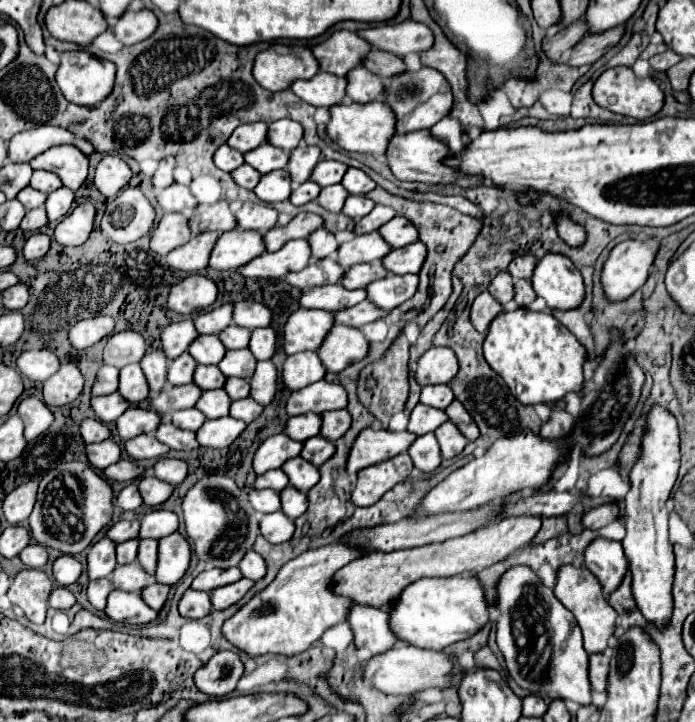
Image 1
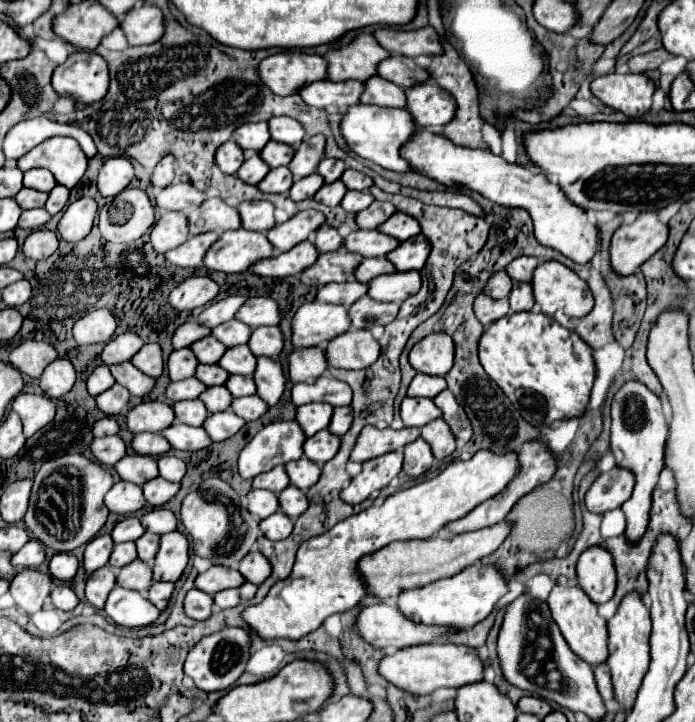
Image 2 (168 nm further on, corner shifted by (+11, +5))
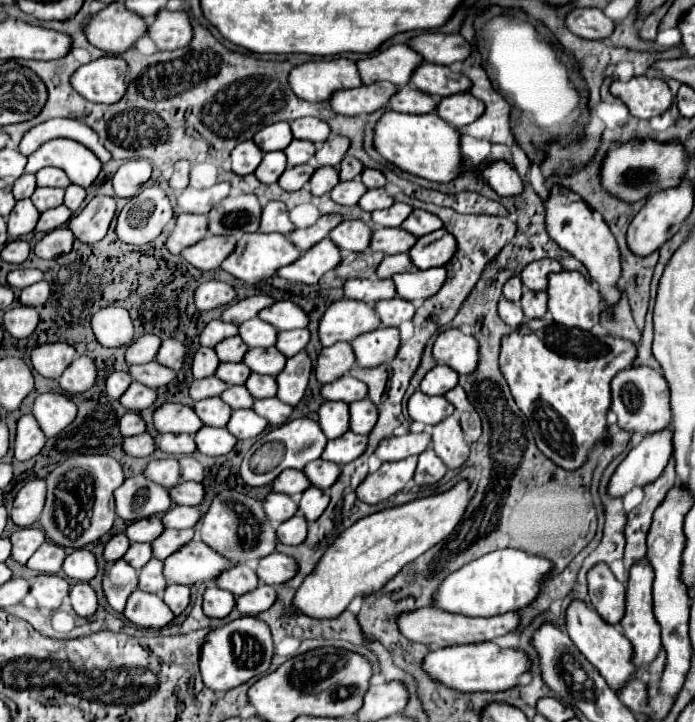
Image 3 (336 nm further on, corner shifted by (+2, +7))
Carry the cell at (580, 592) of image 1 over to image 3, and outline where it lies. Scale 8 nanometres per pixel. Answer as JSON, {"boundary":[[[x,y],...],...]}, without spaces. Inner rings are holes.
{"boundary":[[[572,601],[566,611],[566,629],[572,639],[572,643],[578,647],[578,651],[598,669],[598,673],[606,679],[608,687],[612,691],[620,691],[634,675],[636,665],[632,663],[632,645],[628,639],[616,629],[614,625],[608,625],[588,603],[584,601]]]}

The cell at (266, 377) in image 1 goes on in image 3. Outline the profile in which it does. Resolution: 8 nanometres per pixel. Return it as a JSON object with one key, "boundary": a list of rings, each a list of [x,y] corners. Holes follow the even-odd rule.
{"boundary":[[[298,353],[286,361],[286,367],[282,375],[276,377],[278,381],[278,399],[282,399],[288,405],[298,405],[300,399],[306,393],[308,381],[312,373],[312,359],[308,353]]]}

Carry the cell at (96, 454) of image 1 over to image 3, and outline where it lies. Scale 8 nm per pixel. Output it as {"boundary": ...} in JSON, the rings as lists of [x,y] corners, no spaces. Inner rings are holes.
{"boundary":[[[142,433],[142,435],[134,435],[134,437],[126,437],[124,439],[124,451],[128,455],[134,455],[134,457],[148,457],[154,453],[156,449],[156,443],[152,439],[150,433]]]}

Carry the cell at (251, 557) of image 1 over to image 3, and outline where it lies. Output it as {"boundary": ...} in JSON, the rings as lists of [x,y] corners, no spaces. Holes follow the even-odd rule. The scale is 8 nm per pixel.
{"boundary":[[[276,551],[274,555],[268,555],[266,559],[258,561],[256,573],[258,579],[266,585],[282,585],[298,573],[298,563],[290,555]]]}

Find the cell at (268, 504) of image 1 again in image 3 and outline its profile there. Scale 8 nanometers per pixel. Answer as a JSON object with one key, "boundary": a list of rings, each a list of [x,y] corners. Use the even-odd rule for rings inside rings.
{"boundary":[[[274,491],[264,499],[264,511],[272,523],[280,525],[298,513],[298,503],[292,497]]]}

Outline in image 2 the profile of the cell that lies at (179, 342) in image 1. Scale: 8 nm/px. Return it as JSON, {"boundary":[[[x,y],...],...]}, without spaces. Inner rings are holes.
{"boundary":[[[187,321],[187,323],[183,323],[183,325],[179,325],[179,327],[175,329],[175,333],[173,333],[173,337],[171,337],[171,345],[173,345],[173,349],[189,347],[193,341],[197,341],[197,339],[209,335],[209,333],[211,333],[211,329],[205,329],[205,327],[199,325],[199,323]]]}

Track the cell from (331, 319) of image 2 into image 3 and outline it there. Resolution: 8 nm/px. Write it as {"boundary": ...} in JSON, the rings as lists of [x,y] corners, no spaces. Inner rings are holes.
{"boundary":[[[340,299],[332,303],[318,327],[318,335],[324,347],[330,347],[338,341],[354,341],[358,335],[374,331],[380,327],[380,319],[374,307],[364,301]]]}

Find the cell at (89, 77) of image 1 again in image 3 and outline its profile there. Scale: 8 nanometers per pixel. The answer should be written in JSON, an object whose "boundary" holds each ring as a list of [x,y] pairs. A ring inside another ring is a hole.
{"boundary":[[[118,55],[100,57],[72,75],[72,87],[92,103],[116,103],[126,93],[126,61]]]}

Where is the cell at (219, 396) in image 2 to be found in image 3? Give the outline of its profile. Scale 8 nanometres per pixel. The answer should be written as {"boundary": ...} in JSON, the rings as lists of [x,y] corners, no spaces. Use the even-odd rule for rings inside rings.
{"boundary":[[[244,385],[228,387],[226,393],[220,395],[220,399],[224,403],[228,403],[232,409],[250,409],[254,405],[254,397],[250,395],[250,391]]]}

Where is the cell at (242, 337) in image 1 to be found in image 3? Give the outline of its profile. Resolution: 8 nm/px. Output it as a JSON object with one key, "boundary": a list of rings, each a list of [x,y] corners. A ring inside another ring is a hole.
{"boundary":[[[254,317],[240,325],[240,337],[244,339],[244,343],[248,347],[264,347],[266,349],[276,343],[278,331],[270,323],[262,321],[260,317]]]}

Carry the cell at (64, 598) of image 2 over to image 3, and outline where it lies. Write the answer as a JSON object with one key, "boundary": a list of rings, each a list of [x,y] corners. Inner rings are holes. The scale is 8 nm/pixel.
{"boundary":[[[76,583],[70,591],[70,601],[80,617],[92,617],[98,609],[98,597],[88,583]]]}

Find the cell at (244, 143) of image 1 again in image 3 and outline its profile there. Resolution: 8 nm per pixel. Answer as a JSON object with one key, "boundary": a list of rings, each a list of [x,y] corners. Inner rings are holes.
{"boundary":[[[274,123],[264,127],[262,131],[258,131],[258,135],[254,137],[254,143],[264,151],[278,151],[284,149],[288,143],[292,141],[292,131],[288,123]]]}

